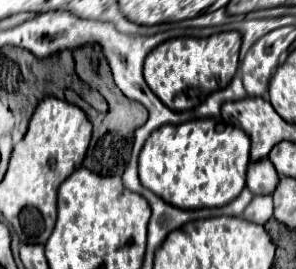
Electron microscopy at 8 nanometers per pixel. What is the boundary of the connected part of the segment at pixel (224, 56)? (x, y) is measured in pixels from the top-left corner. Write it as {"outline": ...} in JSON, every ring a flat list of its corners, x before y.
{"outline":[[237,31,217,33,207,39,177,37,155,47,145,59,145,81,151,91,173,111,193,109,201,99,219,87,227,87,237,73,241,35]]}

